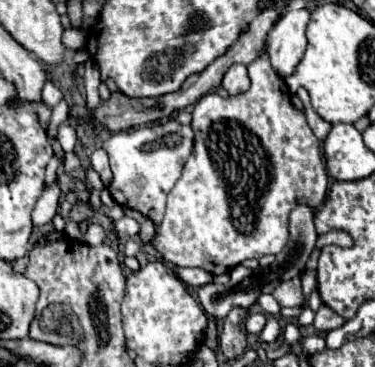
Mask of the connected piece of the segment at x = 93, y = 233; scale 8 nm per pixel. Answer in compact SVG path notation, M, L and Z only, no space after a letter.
M90 223L84 233L84 243L88 245L100 245L106 239L106 231L98 223Z

